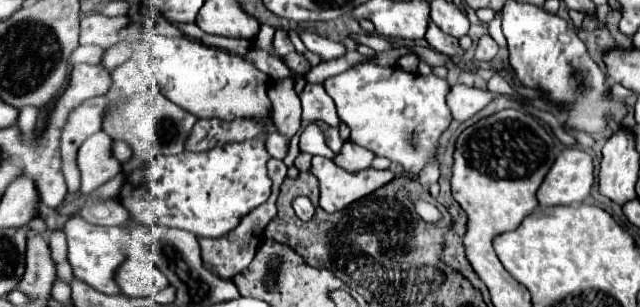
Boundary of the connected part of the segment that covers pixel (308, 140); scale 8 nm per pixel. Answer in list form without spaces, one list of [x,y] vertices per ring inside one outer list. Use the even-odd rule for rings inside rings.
[[[310,122],[302,132],[300,132],[300,150],[308,152],[308,154],[320,154],[331,160],[336,154],[326,146],[324,142],[324,132],[320,130],[320,126],[316,122]]]

